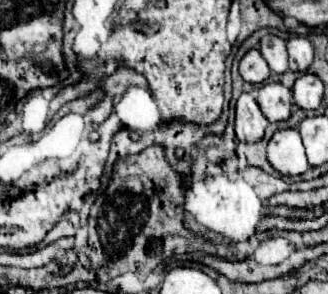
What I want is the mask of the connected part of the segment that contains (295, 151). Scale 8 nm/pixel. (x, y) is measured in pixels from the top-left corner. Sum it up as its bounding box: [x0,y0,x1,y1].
[267,128,309,176]

